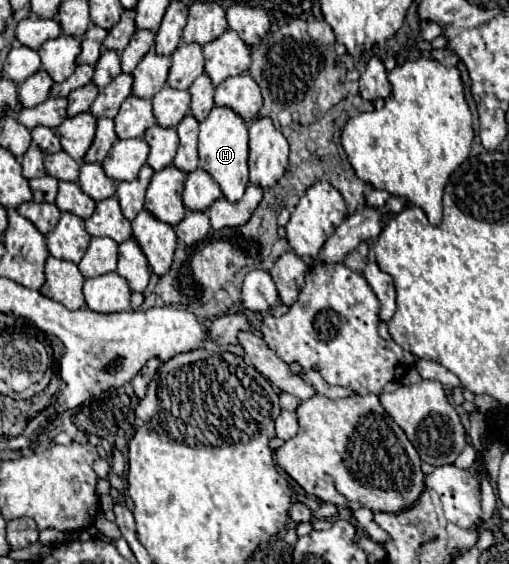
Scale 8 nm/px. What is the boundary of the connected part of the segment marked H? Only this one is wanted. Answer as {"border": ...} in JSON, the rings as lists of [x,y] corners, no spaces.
{"border":[[[213,108],[209,118],[199,126],[199,166],[219,184],[223,198],[227,198],[229,202],[239,202],[249,184],[247,142],[249,138],[243,118],[229,108]]]}

